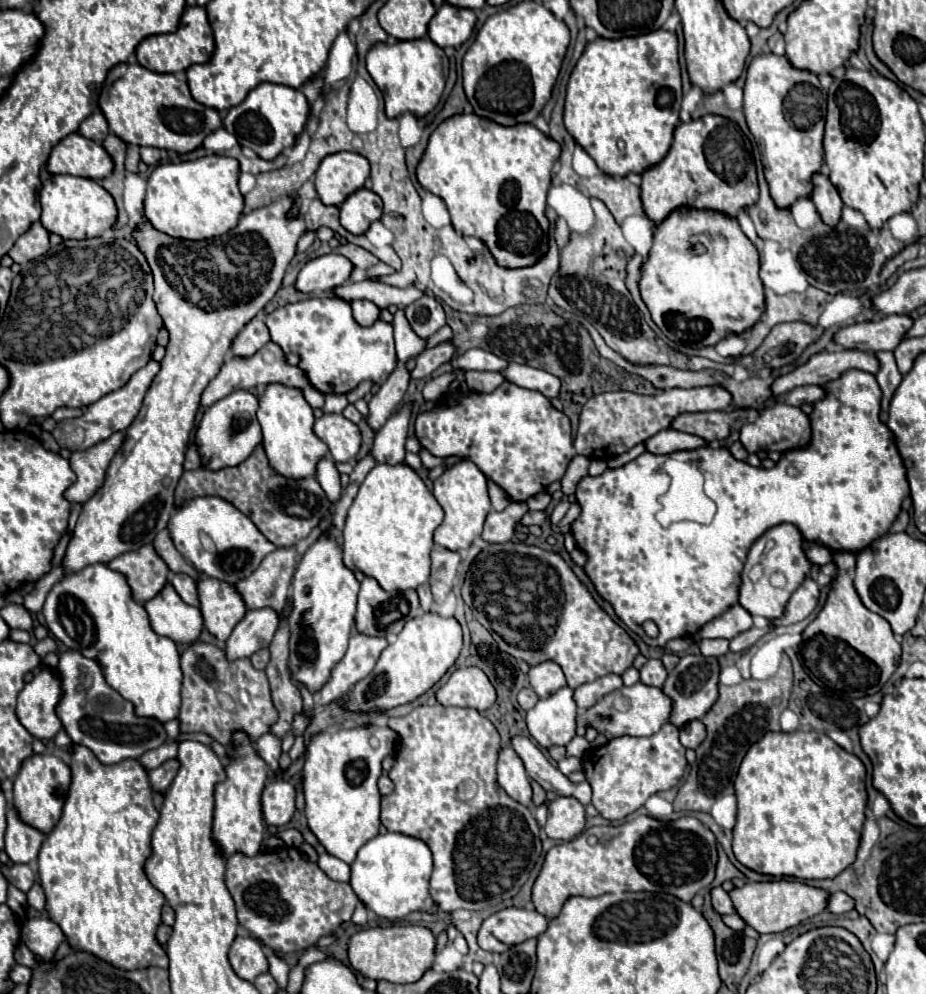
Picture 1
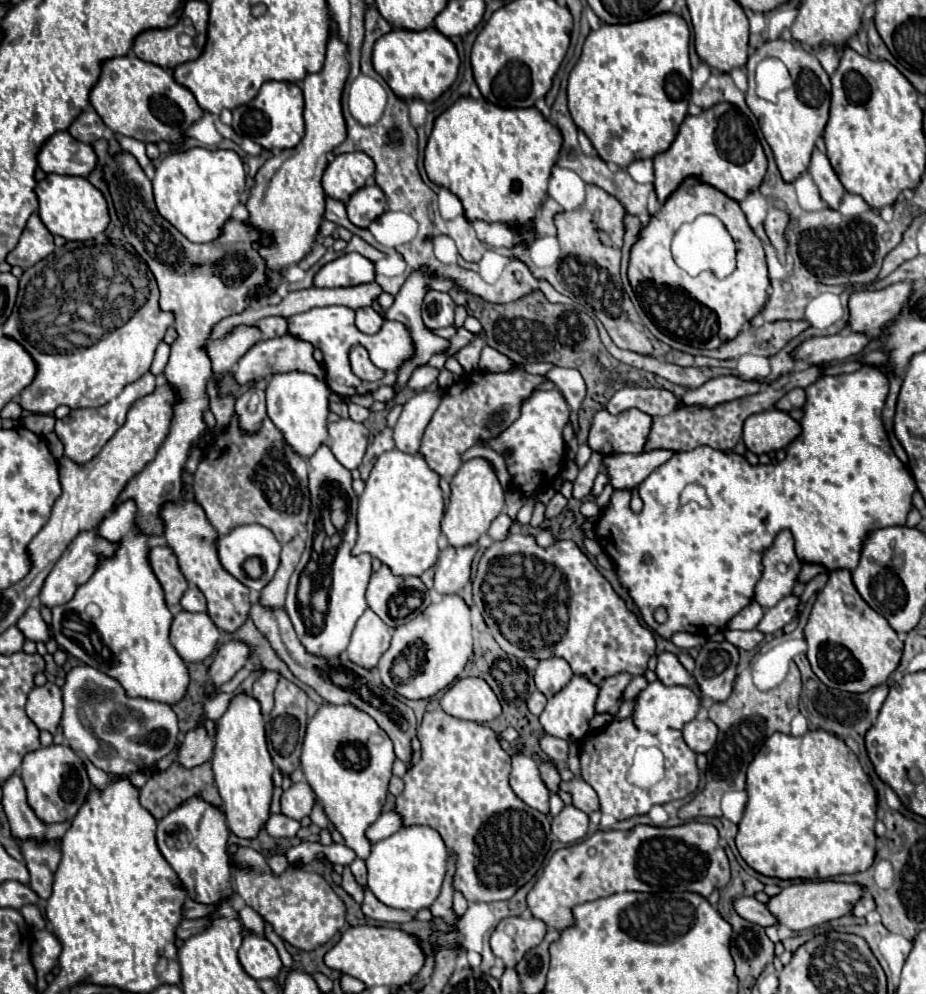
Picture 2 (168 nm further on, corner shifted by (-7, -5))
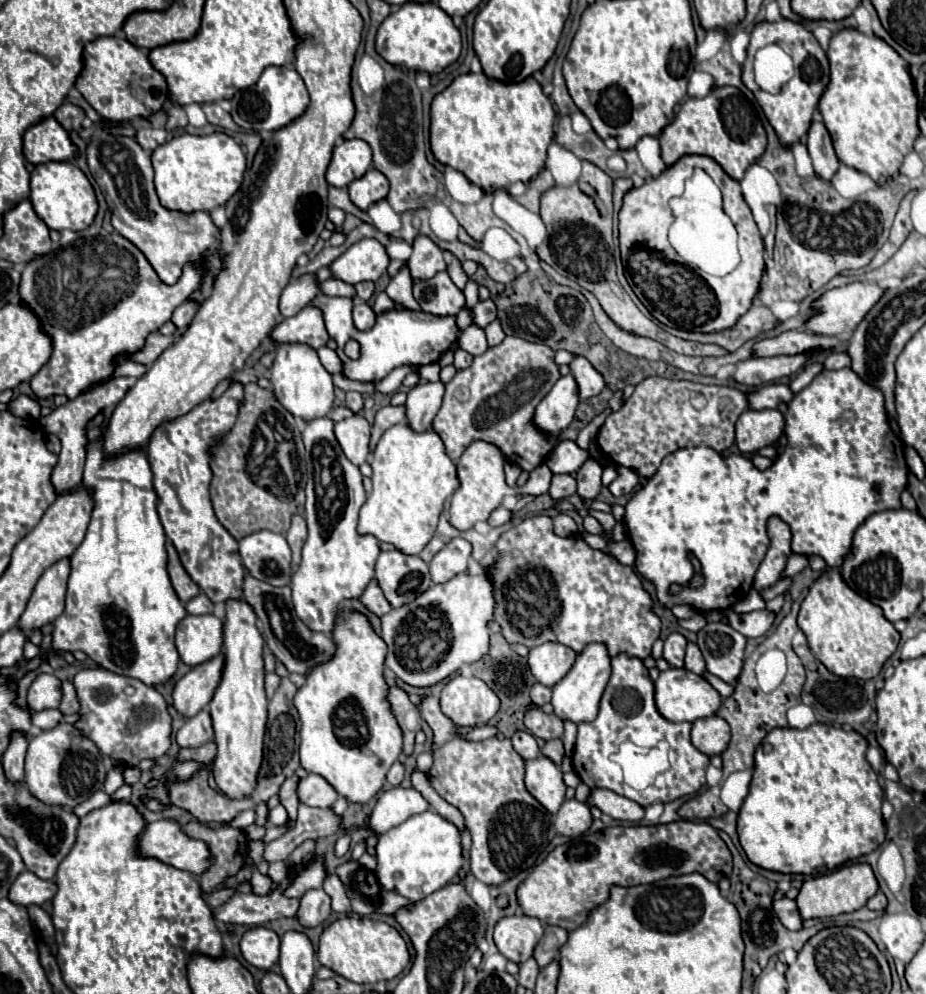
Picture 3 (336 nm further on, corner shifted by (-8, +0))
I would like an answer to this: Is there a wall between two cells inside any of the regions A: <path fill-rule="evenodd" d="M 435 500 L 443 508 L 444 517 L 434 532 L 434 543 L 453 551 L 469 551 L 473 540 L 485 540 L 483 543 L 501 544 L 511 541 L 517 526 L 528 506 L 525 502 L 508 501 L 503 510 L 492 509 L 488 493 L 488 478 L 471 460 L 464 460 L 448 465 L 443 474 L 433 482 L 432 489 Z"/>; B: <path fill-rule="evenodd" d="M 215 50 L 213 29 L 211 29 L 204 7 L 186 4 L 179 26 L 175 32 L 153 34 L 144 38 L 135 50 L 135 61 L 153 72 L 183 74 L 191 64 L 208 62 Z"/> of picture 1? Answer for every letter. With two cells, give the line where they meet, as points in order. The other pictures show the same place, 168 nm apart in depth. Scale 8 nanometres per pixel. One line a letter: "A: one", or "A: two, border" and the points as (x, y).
A: two, border (491, 508), (484, 519), (479, 539)
B: one

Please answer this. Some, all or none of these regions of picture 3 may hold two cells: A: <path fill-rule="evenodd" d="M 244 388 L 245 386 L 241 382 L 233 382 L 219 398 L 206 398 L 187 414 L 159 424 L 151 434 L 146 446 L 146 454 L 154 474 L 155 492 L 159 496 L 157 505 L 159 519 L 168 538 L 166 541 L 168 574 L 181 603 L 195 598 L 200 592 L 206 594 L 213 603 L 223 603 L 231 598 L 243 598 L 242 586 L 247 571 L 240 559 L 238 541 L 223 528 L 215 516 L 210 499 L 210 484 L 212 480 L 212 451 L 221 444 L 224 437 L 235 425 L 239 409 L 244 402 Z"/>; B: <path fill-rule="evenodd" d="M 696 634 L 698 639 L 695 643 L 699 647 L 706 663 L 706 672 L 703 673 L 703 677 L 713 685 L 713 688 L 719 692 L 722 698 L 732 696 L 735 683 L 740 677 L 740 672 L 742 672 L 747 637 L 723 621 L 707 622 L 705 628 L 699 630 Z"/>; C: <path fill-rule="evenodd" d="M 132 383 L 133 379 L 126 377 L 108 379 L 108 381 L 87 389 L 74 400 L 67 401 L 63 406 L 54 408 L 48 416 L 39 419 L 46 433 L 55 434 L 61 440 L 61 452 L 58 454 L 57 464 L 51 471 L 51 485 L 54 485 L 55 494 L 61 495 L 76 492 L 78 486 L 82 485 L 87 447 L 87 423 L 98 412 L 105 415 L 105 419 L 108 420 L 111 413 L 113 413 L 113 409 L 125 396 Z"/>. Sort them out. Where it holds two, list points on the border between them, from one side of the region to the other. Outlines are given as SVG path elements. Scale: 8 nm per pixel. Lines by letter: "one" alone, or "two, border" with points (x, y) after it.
A: two, border (168, 539), (174, 546), (182, 566), (201, 591)
B: two, border (706, 672), (708, 671), (728, 683), (732, 682), (734, 684)
C: one

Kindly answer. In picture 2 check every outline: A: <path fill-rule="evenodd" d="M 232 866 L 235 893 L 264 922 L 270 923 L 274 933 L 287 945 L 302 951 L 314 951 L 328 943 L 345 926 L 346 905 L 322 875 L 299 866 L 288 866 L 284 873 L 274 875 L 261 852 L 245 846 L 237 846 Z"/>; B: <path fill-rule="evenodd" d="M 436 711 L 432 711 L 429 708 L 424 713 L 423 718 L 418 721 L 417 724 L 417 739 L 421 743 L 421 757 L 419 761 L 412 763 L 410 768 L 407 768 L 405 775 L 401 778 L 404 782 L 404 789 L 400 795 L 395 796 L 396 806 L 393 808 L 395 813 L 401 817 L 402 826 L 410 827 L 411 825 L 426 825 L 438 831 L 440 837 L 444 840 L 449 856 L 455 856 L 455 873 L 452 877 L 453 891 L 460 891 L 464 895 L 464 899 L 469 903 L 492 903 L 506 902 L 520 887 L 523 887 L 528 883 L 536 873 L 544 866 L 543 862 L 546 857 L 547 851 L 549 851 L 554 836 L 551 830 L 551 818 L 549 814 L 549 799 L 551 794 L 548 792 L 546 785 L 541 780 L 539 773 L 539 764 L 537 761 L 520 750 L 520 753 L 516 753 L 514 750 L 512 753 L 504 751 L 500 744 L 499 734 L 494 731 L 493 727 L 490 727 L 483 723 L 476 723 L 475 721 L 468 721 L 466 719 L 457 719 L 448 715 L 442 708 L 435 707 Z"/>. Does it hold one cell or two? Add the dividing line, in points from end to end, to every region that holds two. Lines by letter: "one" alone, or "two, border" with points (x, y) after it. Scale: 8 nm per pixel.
A: one
B: two, border (511, 753), (508, 775), (511, 790), (529, 806), (548, 816)

